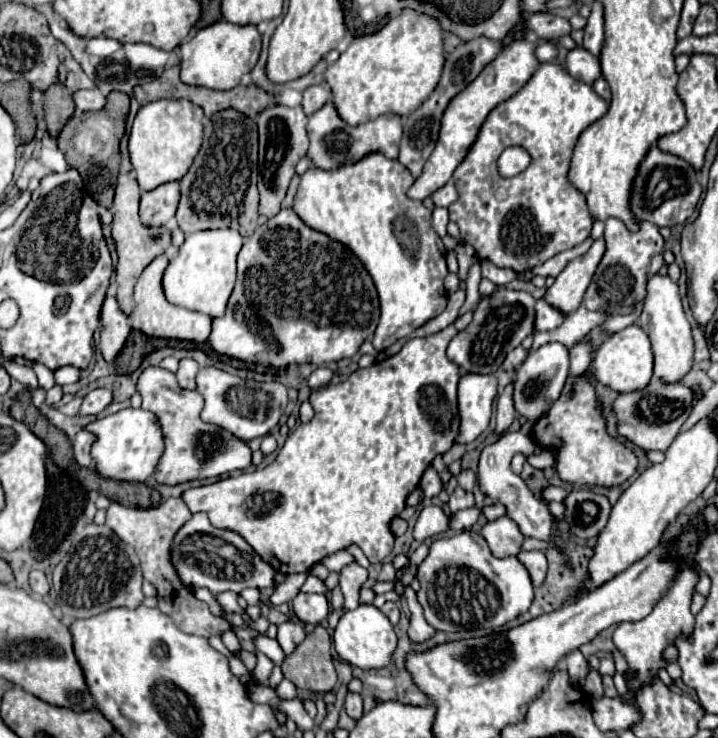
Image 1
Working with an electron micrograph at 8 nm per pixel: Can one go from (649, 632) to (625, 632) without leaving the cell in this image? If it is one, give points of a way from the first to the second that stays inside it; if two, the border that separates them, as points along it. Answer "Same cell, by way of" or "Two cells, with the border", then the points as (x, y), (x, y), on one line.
Same cell, by way of (638, 640)

